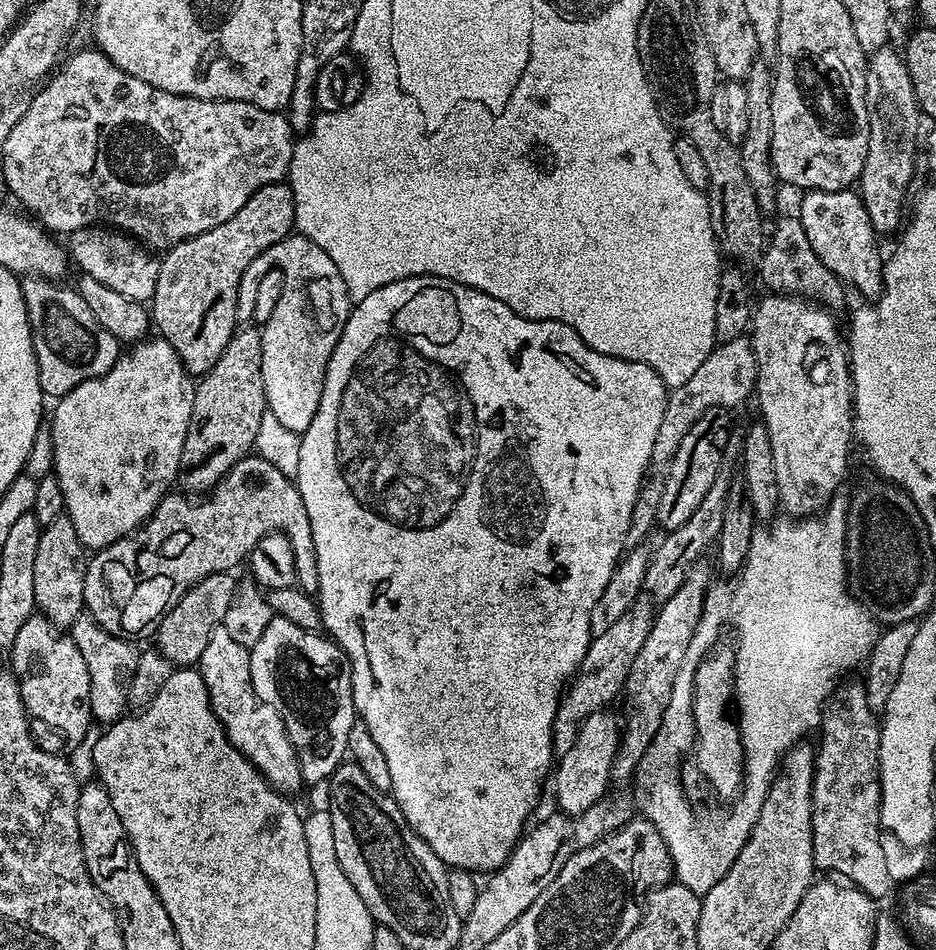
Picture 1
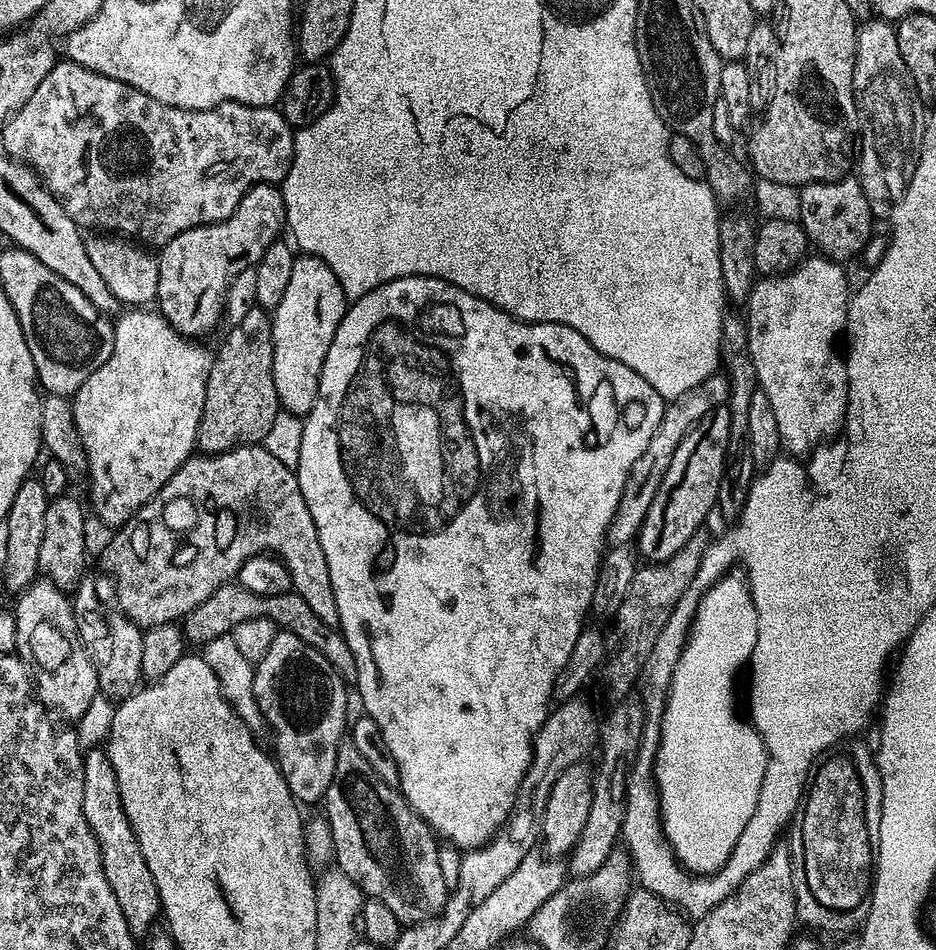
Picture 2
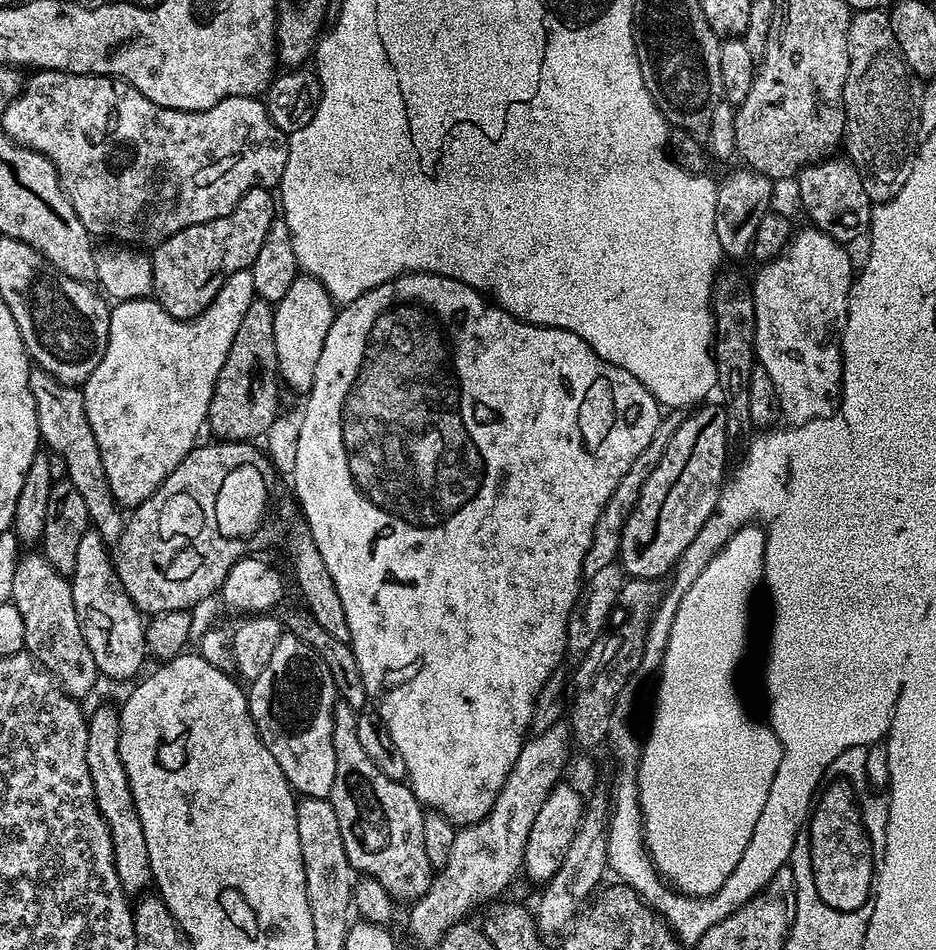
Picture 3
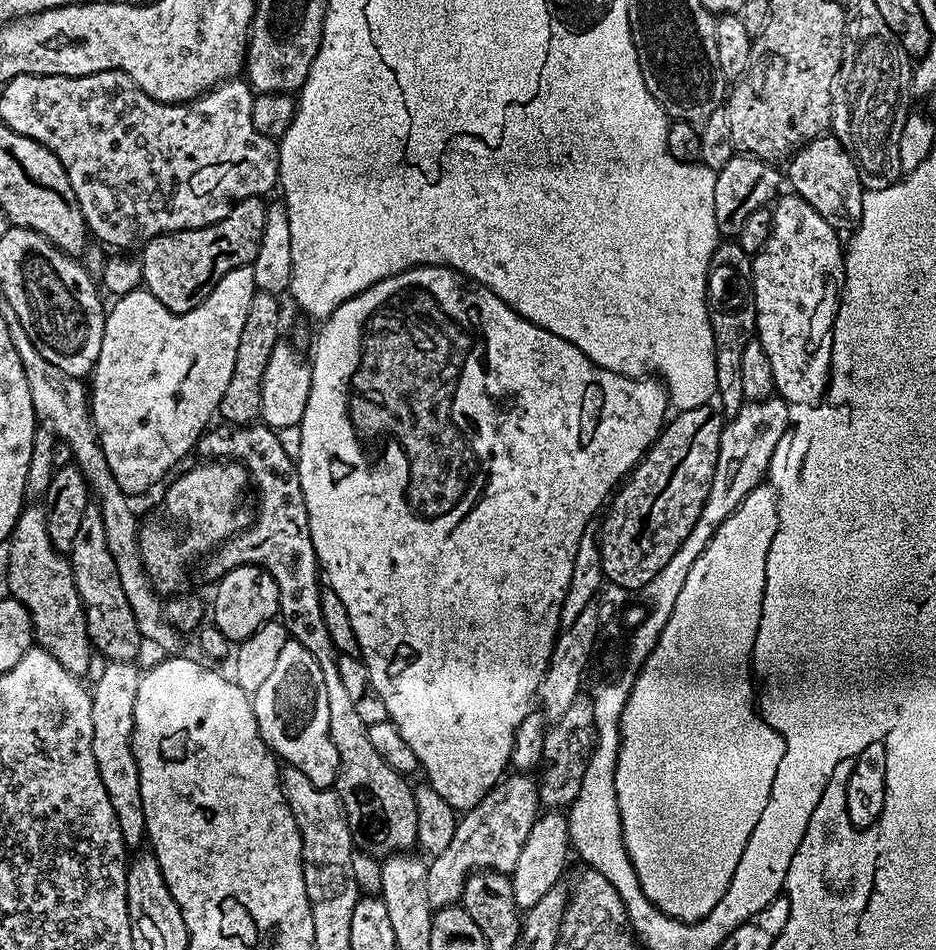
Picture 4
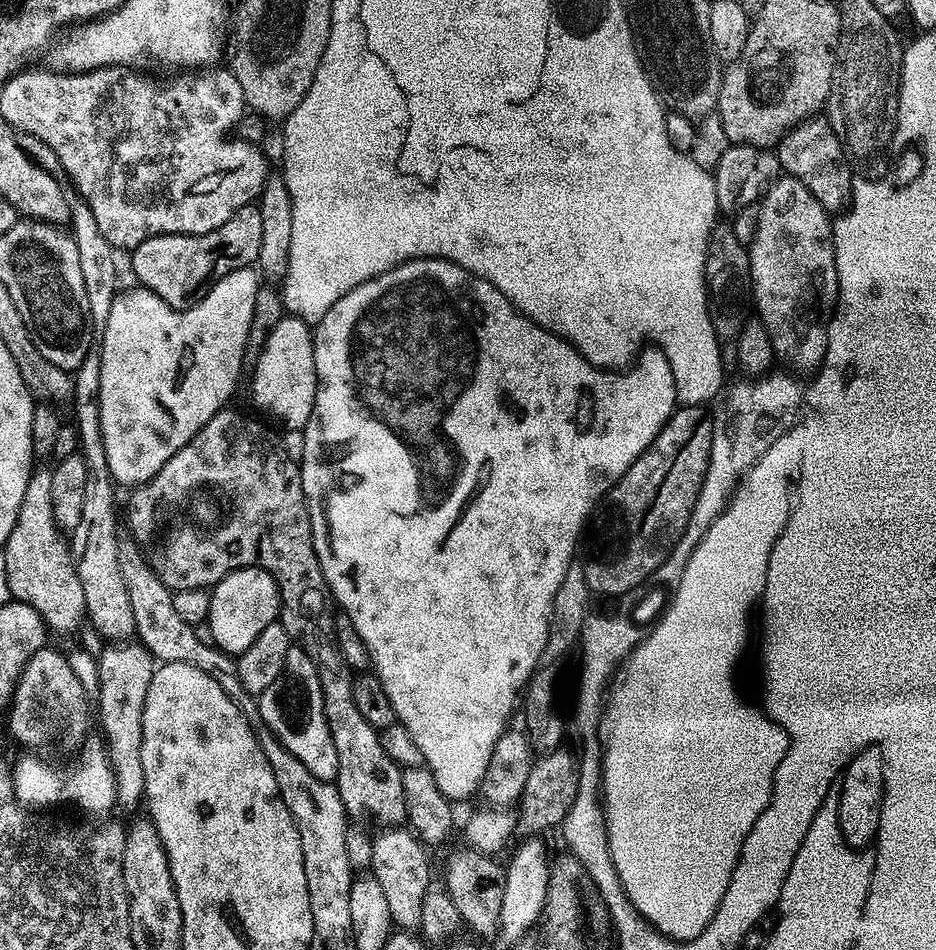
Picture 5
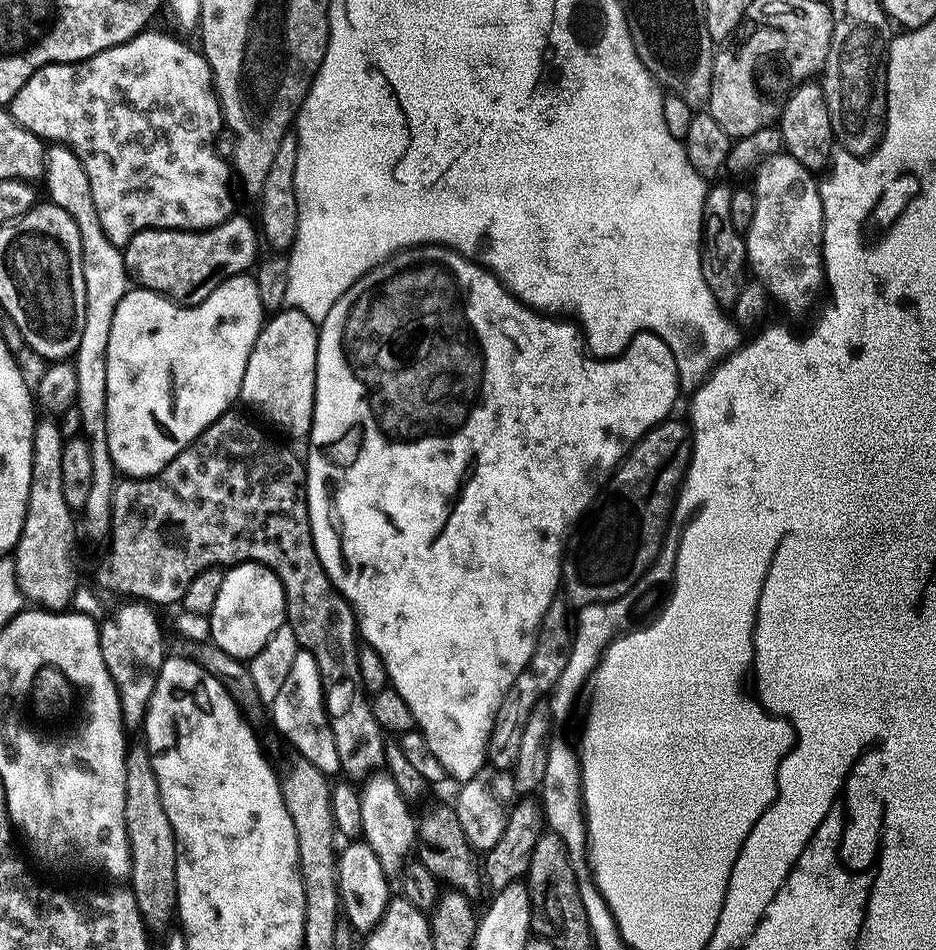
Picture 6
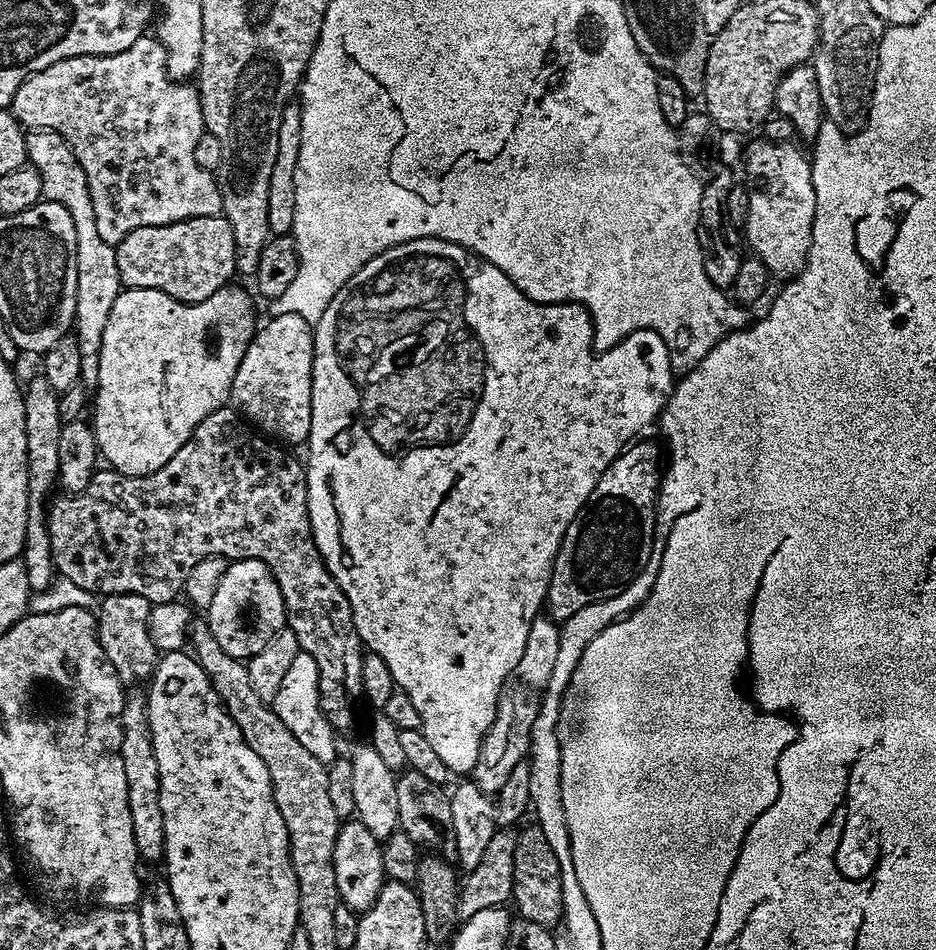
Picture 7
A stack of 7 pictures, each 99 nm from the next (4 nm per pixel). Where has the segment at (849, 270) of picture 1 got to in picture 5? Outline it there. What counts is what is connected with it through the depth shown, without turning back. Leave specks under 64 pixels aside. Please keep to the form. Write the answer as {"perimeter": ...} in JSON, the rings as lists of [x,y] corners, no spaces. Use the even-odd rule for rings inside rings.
{"perimeter":[[[823,115],[810,116],[794,125],[776,146],[776,153],[781,169],[787,175],[798,178],[829,214],[849,207],[854,191],[854,168],[840,145],[838,134],[834,134],[832,123]]]}

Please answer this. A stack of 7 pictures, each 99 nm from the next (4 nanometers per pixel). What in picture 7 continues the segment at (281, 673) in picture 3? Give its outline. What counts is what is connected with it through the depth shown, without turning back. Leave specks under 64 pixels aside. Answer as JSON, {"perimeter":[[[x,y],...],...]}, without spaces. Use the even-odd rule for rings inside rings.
{"perimeter":[[[300,651],[298,658],[294,658],[286,678],[282,678],[282,686],[274,698],[272,709],[276,711],[278,718],[282,718],[282,722],[286,722],[286,730],[290,730],[290,734],[294,734],[294,738],[298,738],[298,742],[302,742],[302,746],[306,746],[306,750],[310,750],[310,754],[318,758],[318,762],[326,766],[335,762],[338,758],[337,733],[324,707],[320,705],[320,671],[310,654]]]}

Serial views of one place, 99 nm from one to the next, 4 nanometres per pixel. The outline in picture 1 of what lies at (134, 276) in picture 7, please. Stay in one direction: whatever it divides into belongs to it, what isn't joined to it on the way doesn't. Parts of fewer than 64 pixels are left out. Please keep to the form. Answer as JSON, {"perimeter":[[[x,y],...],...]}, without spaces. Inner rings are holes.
{"perimeter":[[[287,183],[267,184],[257,190],[222,226],[214,226],[214,230],[206,230],[194,238],[175,244],[163,253],[158,270],[158,282],[154,286],[154,294],[150,301],[150,320],[158,336],[168,342],[178,354],[184,368],[193,377],[199,378],[209,372],[222,358],[222,350],[226,350],[226,342],[230,342],[232,333],[238,327],[238,309],[240,295],[238,282],[242,282],[242,273],[246,266],[254,262],[254,258],[262,254],[271,244],[286,239],[293,231],[296,223],[294,198],[291,187]]]}

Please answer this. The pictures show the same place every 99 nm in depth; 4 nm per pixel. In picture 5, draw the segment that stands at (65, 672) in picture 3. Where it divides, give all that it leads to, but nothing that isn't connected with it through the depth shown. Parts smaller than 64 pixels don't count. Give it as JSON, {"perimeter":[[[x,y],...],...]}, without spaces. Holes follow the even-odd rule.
{"perimeter":[[[49,465],[33,467],[22,496],[22,506],[18,506],[14,530],[10,530],[10,538],[2,545],[2,554],[6,558],[9,597],[15,603],[33,608],[53,633],[72,632],[80,623],[85,623],[86,594],[82,594],[82,582],[78,582],[69,541],[54,518],[51,481]]]}

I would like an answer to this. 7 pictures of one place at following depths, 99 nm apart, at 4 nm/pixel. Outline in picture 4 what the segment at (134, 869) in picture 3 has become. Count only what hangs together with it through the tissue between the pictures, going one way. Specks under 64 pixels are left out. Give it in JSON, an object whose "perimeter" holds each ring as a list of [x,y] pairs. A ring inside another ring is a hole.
{"perimeter":[[[113,660],[102,670],[102,678],[96,680],[90,688],[92,709],[90,715],[94,722],[94,762],[98,766],[98,774],[102,778],[102,786],[106,786],[106,794],[110,798],[110,806],[114,806],[114,818],[118,818],[118,830],[122,830],[122,838],[129,849],[139,849],[146,840],[146,818],[142,810],[142,786],[138,778],[138,762],[132,749],[132,731],[134,730],[134,698],[138,698],[138,682],[142,675],[135,663],[127,660]]]}

